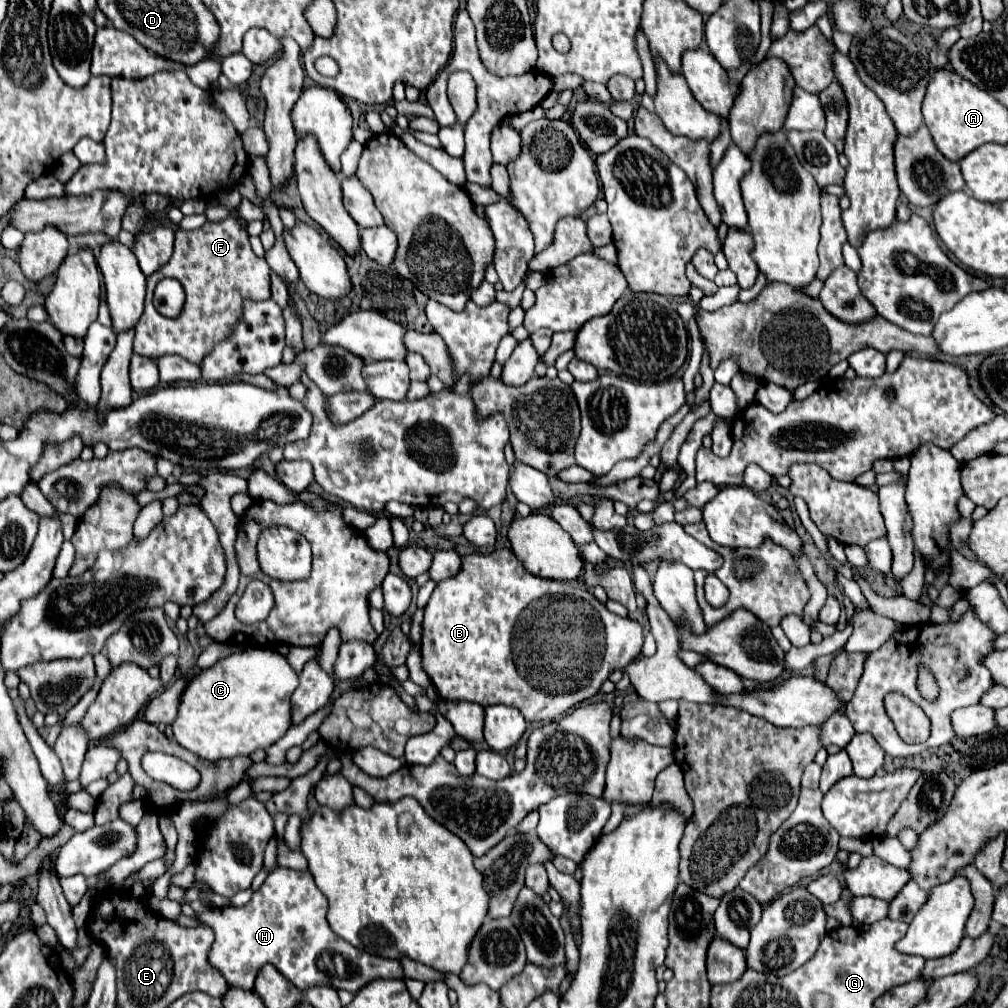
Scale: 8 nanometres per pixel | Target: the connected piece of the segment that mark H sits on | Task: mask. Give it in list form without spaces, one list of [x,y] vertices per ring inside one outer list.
[[[277,866],[267,876],[263,886],[245,906],[211,908],[199,900],[191,904],[197,918],[209,924],[215,932],[209,962],[221,970],[229,986],[251,990],[255,974],[267,962],[271,962],[301,992],[325,984],[335,990],[357,994],[375,978],[403,980],[405,974],[399,960],[357,952],[355,946],[339,938],[327,922],[327,906],[327,898],[315,886],[309,870],[299,872],[283,866]]]

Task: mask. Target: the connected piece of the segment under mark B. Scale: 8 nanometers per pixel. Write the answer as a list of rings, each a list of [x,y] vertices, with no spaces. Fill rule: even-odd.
[[[509,548],[491,554],[467,554],[461,570],[439,582],[425,606],[423,670],[441,700],[469,700],[481,706],[515,706],[527,722],[559,718],[565,710],[595,696],[613,670],[625,670],[643,652],[643,626],[605,608],[575,582],[555,582],[531,576]]]

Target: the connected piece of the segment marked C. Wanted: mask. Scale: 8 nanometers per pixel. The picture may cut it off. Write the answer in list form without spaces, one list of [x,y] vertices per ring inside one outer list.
[[[247,648],[231,654],[191,678],[181,696],[179,716],[173,722],[175,740],[211,762],[269,748],[291,728],[289,696],[297,682],[299,674],[277,650]]]

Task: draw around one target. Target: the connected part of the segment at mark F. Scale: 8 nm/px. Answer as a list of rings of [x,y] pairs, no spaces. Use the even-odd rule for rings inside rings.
[[[235,218],[207,222],[197,230],[177,230],[171,262],[147,278],[147,298],[143,318],[135,326],[135,354],[159,358],[163,354],[179,354],[197,366],[223,338],[233,334],[243,316],[245,300],[271,298],[269,264],[257,258],[249,246],[249,234],[241,232]],[[163,278],[175,278],[185,290],[185,304],[177,318],[159,314],[153,306],[153,290]]]

